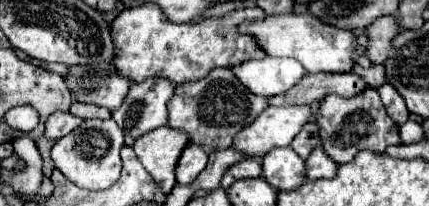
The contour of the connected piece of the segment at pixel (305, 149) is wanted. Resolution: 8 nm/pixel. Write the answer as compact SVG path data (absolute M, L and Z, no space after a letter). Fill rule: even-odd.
M315 121L303 125L303 129L299 131L299 135L297 135L295 141L291 143L293 151L295 151L299 157L303 157L303 159L307 159L307 157L311 155L311 151L313 151L315 147L319 147L319 145L321 145L321 137L319 137L319 125L317 125Z

